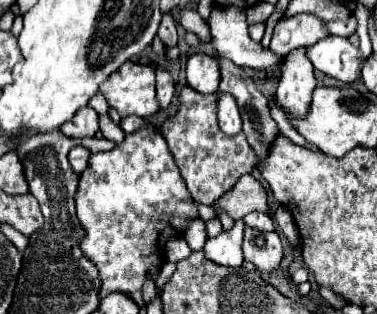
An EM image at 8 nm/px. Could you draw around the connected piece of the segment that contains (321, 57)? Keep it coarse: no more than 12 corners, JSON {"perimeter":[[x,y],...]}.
{"perimeter":[[343,36],[309,48],[313,66],[341,82],[361,72],[361,52]]}

